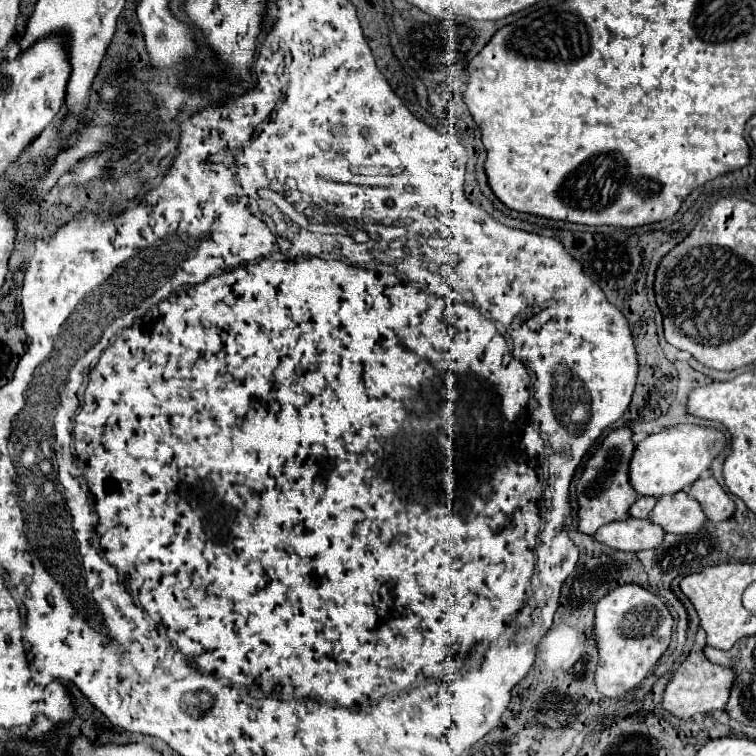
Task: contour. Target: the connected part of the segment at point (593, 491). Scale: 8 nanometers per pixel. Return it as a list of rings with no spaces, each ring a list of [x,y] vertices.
[[[621,427],[611,431],[595,455],[587,461],[583,475],[577,481],[577,503],[579,503],[579,531],[593,535],[599,527],[625,521],[629,517],[631,505],[637,501],[637,493],[629,481],[629,461],[633,457],[633,431],[629,427]]]

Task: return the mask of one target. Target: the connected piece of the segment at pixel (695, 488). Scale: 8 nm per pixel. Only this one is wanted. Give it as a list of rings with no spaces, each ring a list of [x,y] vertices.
[[[705,475],[697,479],[689,487],[689,495],[697,499],[709,521],[727,521],[735,513],[735,503],[729,497],[729,493],[715,481],[713,475]]]

